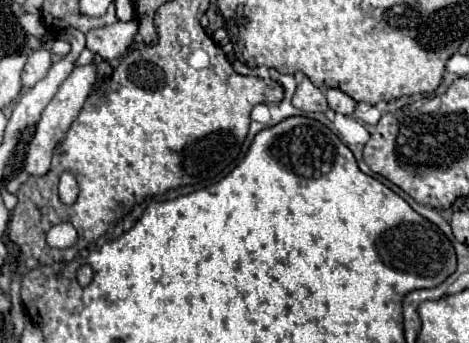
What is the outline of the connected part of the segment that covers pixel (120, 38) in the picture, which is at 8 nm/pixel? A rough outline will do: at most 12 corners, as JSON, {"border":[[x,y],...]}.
{"border":[[134,21],[86,33],[86,47],[106,61],[123,57],[138,31]]}

